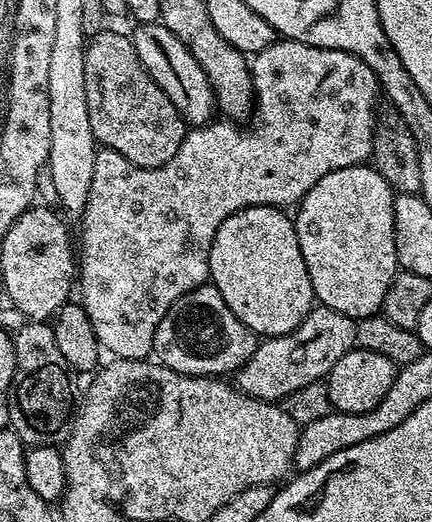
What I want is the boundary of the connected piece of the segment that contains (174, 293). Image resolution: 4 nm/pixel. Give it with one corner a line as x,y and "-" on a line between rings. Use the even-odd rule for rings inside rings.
279,38
270,43
264,50
249,60
250,76
254,82
254,98
256,106
252,112
254,131
241,131
234,121
211,122
209,125
198,125
187,130
180,149
176,149
176,157
162,167
138,167
132,161
125,159
120,153
109,149
99,150
96,157
96,169
92,173
92,189
88,193
88,205
80,216
82,223
82,251
80,247
80,287
82,296
80,302
92,321
92,329
96,329
96,337
103,348
111,351
114,359
145,359
151,358
154,349
154,338
160,321
164,321
164,313
172,309
172,305
184,293
203,286
210,278
210,250
216,237
216,229
229,215
243,211
245,207
260,207
269,205
279,209
289,208
302,202
303,197
329,171
348,169
365,164
370,159
374,148
374,128
376,126
376,111
374,106
380,100
378,78
363,59
349,55
346,51
333,51
323,47
313,47
295,39

